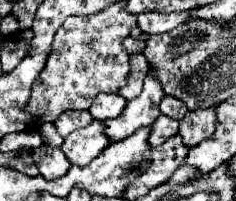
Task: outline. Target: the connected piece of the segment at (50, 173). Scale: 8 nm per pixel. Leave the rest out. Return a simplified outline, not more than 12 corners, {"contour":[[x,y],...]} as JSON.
{"contour":[[47,144],[33,152],[45,180],[65,176],[71,166],[61,148]]}

